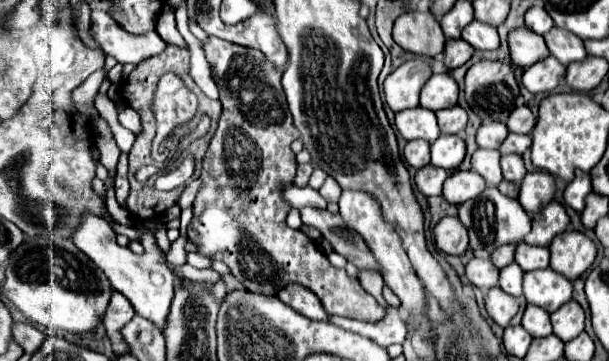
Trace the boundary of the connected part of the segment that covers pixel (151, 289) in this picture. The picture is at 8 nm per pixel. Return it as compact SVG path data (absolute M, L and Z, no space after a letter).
M92 211L82 213L80 223L76 225L76 229L72 233L72 241L82 253L86 253L106 273L112 289L122 293L134 305L138 315L142 315L150 321L156 321L156 325L162 329L162 325L166 321L166 313L170 309L170 301L174 297L174 279L176 277L174 277L172 269L166 265L164 251L158 247L154 233L142 223L136 223L134 226L141 232L139 241L144 247L142 255L132 253L128 247L120 247L116 243L116 233L112 231L112 227Z

